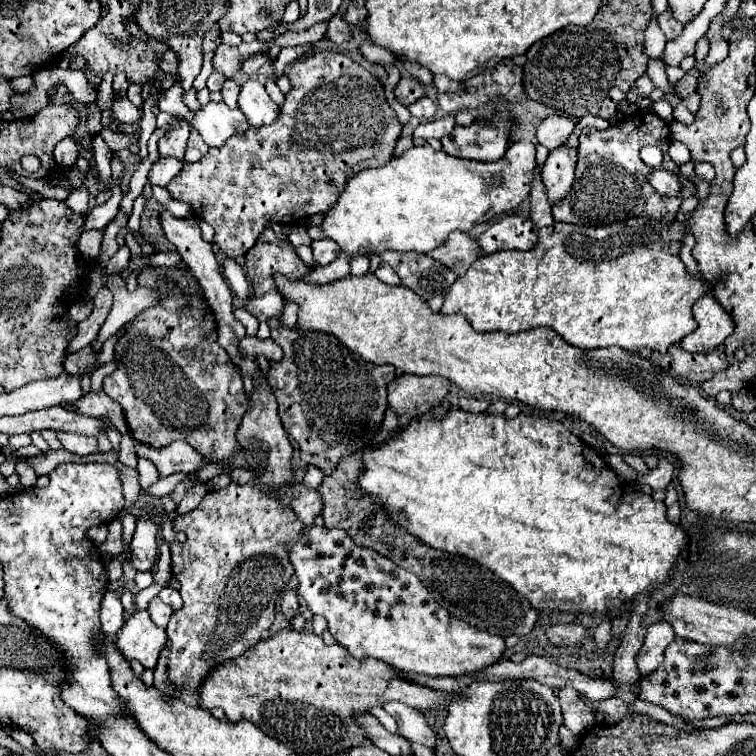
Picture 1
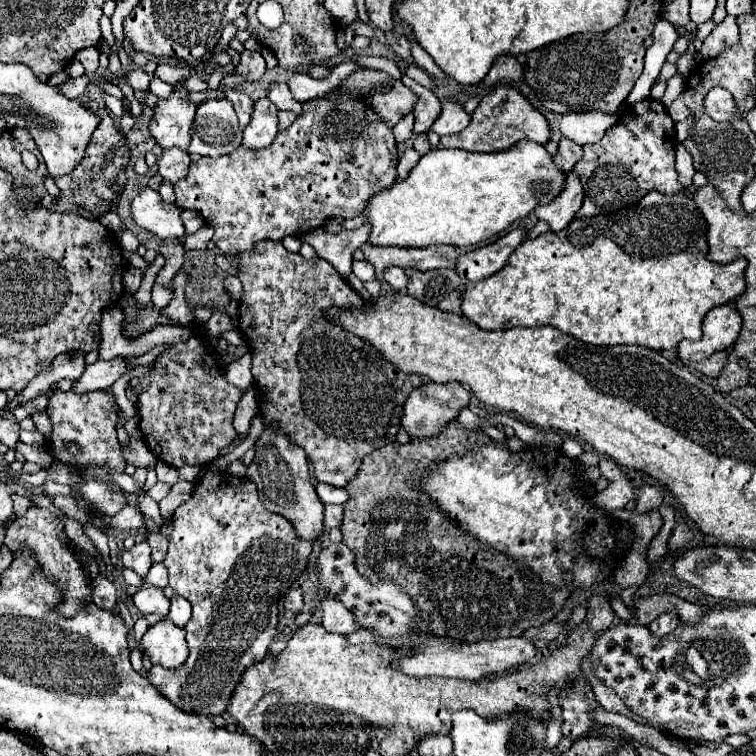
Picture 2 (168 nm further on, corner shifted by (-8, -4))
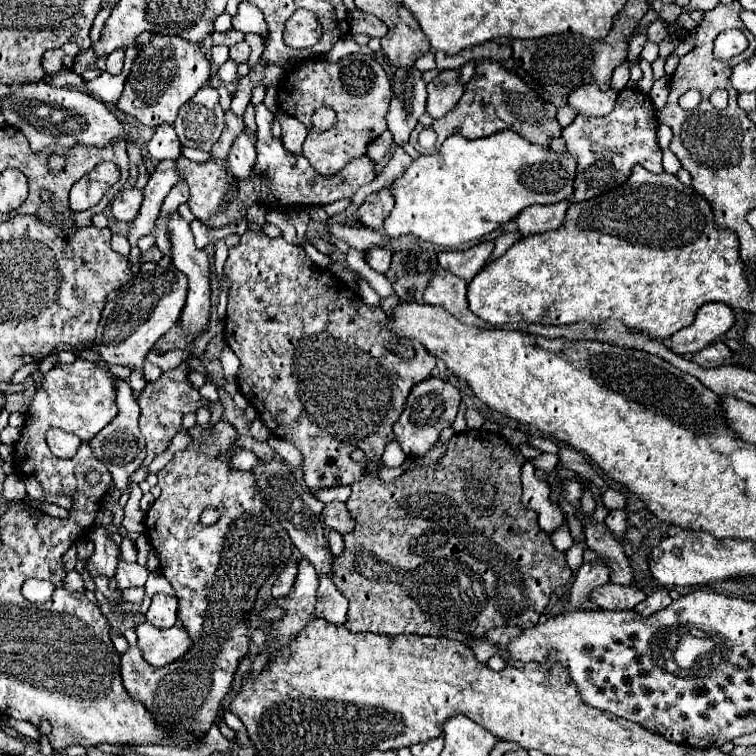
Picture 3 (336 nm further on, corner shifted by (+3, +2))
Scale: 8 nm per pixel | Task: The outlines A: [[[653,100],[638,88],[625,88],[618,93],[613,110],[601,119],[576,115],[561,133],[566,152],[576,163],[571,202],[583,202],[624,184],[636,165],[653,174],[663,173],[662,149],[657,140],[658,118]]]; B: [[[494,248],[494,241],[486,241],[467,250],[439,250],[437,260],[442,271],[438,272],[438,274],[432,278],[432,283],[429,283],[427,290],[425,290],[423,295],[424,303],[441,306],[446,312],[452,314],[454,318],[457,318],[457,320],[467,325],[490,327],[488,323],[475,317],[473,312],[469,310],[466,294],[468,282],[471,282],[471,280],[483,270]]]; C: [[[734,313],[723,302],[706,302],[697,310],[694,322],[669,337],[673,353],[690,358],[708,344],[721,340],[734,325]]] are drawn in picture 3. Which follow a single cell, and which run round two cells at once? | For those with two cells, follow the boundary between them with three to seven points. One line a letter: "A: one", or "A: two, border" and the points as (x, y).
A: one
B: two, border (442, 270), (445, 269), (457, 275), (467, 283)
C: one

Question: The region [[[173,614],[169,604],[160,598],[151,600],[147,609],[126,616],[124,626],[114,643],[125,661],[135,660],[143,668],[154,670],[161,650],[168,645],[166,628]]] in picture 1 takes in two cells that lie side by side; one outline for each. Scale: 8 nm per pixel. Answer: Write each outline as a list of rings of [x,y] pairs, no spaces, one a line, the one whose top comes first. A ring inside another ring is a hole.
[[[157,597],[151,600],[147,609],[150,613],[150,618],[152,618],[156,626],[165,629],[168,627],[168,623],[173,614],[173,608],[169,604],[161,602],[160,598]]]
[[[142,609],[126,616],[114,643],[125,661],[135,660],[143,668],[154,670],[161,650],[168,645],[168,637],[165,628],[154,624],[148,609]]]

